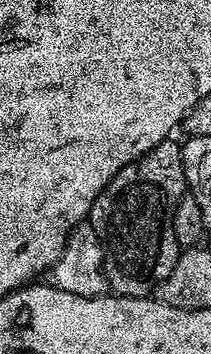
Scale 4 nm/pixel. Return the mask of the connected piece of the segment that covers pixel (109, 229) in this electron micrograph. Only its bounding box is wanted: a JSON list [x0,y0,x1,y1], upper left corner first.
[90,139,189,296]

